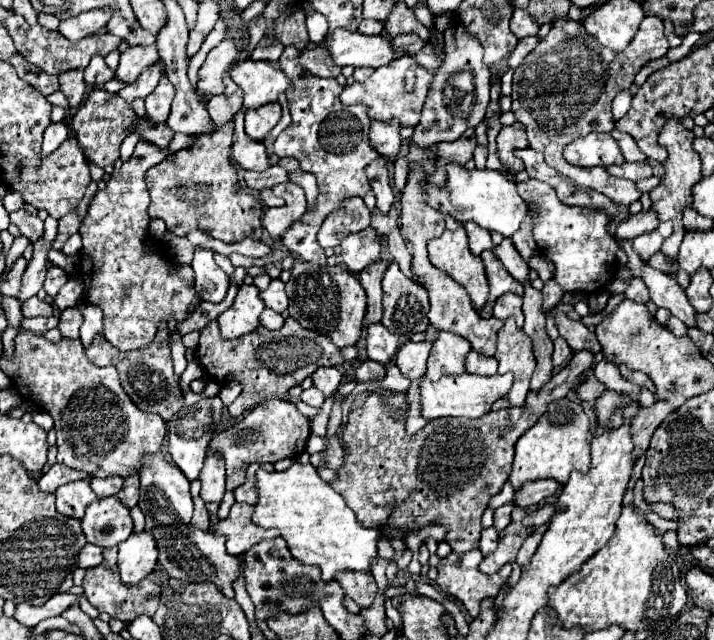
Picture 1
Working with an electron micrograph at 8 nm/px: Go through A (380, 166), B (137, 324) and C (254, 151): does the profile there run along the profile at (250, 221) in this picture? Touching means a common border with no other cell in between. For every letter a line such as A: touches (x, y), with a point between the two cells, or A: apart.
A: apart
B: touches (147, 187)
C: touches (232, 145)

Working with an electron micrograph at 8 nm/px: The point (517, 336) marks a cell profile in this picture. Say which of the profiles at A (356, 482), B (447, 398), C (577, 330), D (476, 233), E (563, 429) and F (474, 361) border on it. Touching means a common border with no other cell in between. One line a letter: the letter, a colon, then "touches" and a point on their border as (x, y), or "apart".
A: touches (524, 402)
B: touches (512, 380)
C: apart
D: apart
E: apart
F: touches (497, 363)

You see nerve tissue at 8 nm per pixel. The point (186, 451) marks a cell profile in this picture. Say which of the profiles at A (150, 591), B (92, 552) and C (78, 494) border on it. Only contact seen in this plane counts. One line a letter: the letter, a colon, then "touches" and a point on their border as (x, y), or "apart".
A: apart
B: apart
C: apart

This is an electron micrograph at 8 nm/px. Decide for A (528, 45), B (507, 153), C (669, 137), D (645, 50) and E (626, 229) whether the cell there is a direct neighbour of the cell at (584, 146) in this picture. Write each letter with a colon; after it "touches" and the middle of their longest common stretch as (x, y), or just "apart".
A: apart
B: apart
C: apart
D: touches (574, 165)
E: apart

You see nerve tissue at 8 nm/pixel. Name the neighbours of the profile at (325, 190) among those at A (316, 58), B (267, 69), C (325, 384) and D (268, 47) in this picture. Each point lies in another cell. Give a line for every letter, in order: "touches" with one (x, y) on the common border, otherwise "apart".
A: touches (308, 71)
B: touches (286, 75)
C: apart
D: touches (280, 55)

